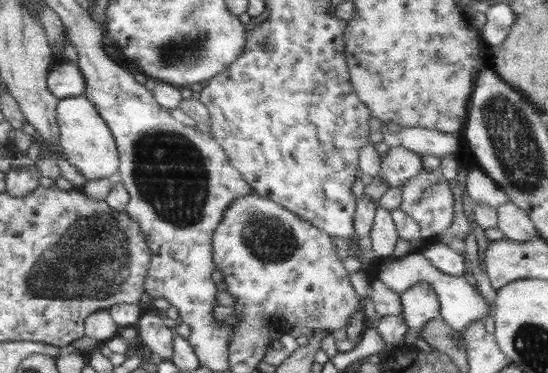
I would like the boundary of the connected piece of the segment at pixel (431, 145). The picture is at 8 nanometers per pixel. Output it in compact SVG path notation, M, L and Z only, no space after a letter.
M386 127L381 133L388 147L404 147L422 157L435 156L440 159L454 154L459 146L455 134L422 127L401 127L398 132L392 132Z

